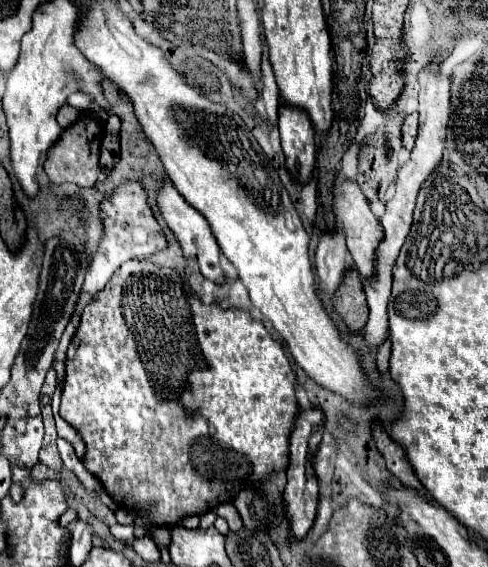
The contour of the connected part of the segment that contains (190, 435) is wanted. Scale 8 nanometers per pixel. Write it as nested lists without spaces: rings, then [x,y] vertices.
[[[127,260],[119,266],[119,270],[111,276],[101,292],[93,296],[93,300],[83,308],[79,328],[67,348],[65,360],[65,386],[61,392],[61,418],[65,418],[83,438],[87,446],[85,466],[97,476],[105,490],[115,498],[119,506],[129,510],[149,508],[151,522],[157,526],[171,528],[181,522],[183,516],[205,514],[215,506],[233,500],[233,496],[241,490],[245,480],[261,480],[269,476],[273,470],[281,470],[287,466],[289,458],[289,434],[297,414],[297,398],[295,398],[295,374],[289,366],[289,360],[277,340],[271,338],[267,328],[253,320],[247,310],[227,308],[223,310],[219,304],[203,304],[193,292],[189,292],[187,280],[177,270],[157,266],[149,260]]]

